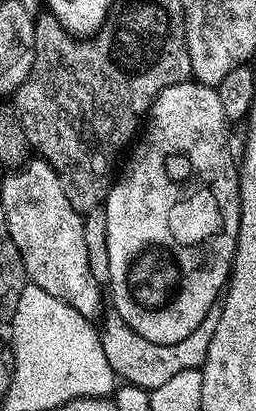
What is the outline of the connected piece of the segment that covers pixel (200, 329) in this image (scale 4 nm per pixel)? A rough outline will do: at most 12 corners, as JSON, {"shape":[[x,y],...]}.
{"shape":[[223,307],[183,340],[156,345],[113,309],[101,318],[104,355],[129,386],[161,387],[202,367]]}

